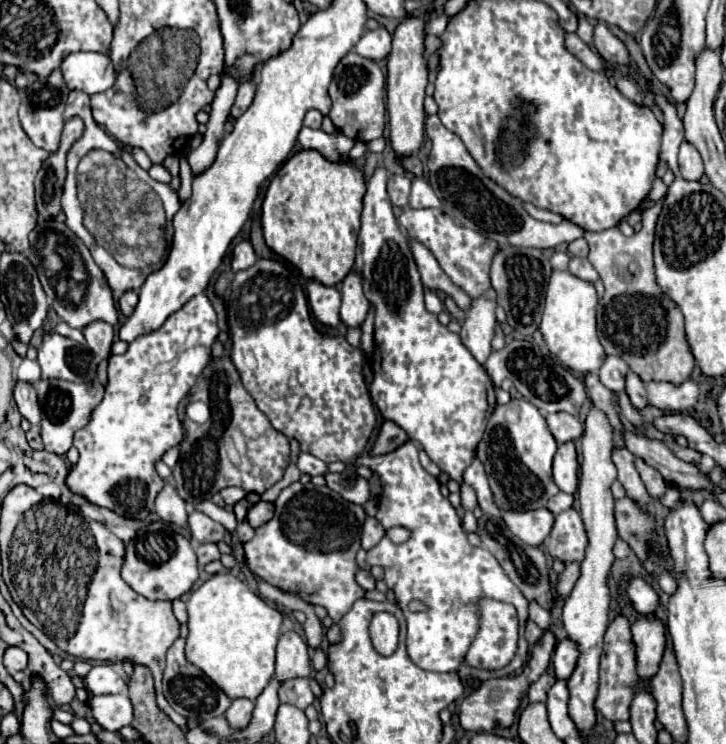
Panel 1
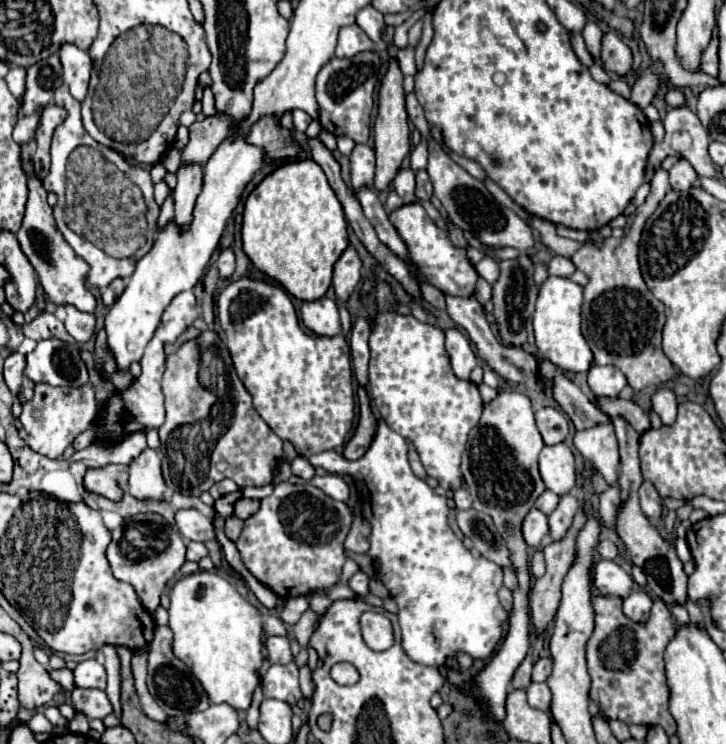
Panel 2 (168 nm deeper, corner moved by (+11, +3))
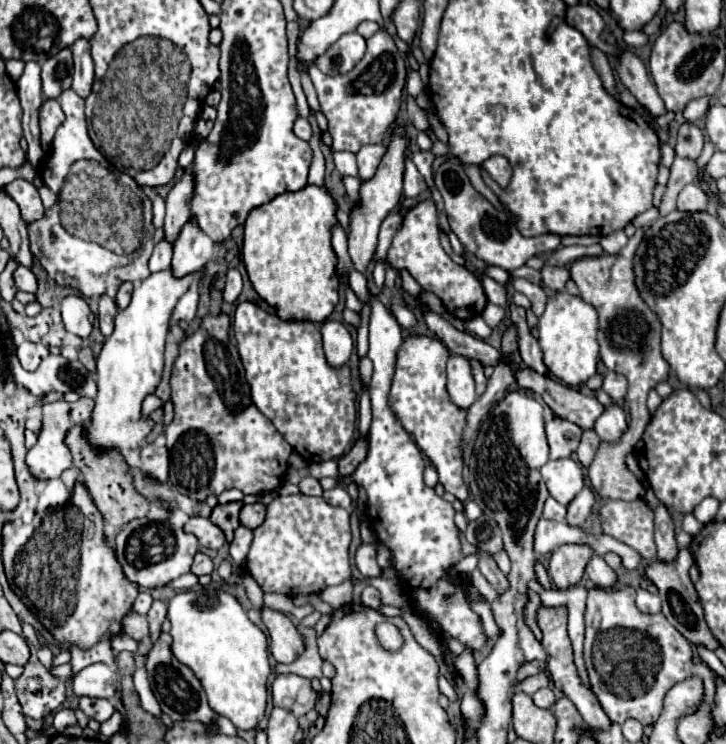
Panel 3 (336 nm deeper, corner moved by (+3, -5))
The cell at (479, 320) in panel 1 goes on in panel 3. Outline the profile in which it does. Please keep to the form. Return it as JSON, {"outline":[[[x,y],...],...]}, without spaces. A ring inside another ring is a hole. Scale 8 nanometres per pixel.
{"outline":[[[452,353],[448,359],[448,393],[452,397],[452,403],[464,409],[476,401],[470,361],[456,353]]]}

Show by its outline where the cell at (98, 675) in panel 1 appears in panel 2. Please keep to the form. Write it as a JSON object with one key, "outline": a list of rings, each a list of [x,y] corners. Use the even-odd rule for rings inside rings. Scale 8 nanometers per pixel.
{"outline":[[[88,659],[76,665],[74,669],[74,685],[82,689],[106,689],[106,671],[98,659]]]}

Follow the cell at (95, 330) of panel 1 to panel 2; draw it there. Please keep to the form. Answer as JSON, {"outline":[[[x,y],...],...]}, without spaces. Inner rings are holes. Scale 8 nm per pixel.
{"outline":[[[66,305],[66,331],[78,341],[78,343],[86,343],[94,333],[96,333],[96,317],[92,313],[84,313],[78,311],[74,305]]]}

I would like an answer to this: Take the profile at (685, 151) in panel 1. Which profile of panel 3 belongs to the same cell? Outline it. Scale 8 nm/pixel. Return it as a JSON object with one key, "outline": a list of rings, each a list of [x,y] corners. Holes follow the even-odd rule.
{"outline":[[[690,183],[680,191],[678,209],[696,211],[696,209],[706,209],[706,207],[708,207],[708,197],[696,183]]]}

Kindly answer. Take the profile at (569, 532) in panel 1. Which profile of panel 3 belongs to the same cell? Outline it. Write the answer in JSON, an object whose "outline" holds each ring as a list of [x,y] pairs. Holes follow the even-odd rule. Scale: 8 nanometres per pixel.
{"outline":[[[586,487],[586,489],[582,489],[582,491],[572,499],[572,503],[568,505],[566,523],[568,523],[568,525],[572,525],[572,527],[580,527],[580,525],[584,523],[584,519],[588,517],[588,513],[592,511],[594,503],[596,503],[594,493],[592,493],[588,487]]]}

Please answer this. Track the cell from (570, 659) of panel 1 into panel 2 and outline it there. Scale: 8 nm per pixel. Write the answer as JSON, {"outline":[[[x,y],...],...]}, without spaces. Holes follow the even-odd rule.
{"outline":[[[540,659],[532,669],[532,681],[546,681],[552,673],[552,659]]]}

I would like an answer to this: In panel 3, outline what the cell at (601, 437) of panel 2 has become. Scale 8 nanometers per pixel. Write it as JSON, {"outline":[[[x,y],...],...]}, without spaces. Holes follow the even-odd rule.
{"outline":[[[618,405],[606,407],[606,411],[594,423],[594,431],[600,435],[600,441],[606,443],[616,443],[626,429],[628,429],[626,415],[624,409]]]}

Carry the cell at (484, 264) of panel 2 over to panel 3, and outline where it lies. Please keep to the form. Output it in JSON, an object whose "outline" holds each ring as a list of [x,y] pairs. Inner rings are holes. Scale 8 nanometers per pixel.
{"outline":[[[514,277],[510,285],[512,285],[514,291],[520,291],[520,293],[528,295],[528,299],[532,301],[532,309],[534,309],[536,315],[542,315],[544,313],[544,307],[546,307],[546,299],[548,297],[546,297],[546,293],[544,293],[544,289],[540,285],[534,285],[534,283],[530,283],[526,279],[518,279],[518,277]]]}

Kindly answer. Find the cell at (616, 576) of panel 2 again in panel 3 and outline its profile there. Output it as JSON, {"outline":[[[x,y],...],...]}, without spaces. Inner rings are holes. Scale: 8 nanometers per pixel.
{"outline":[[[594,555],[592,561],[586,565],[586,573],[592,579],[592,583],[596,587],[600,587],[600,589],[612,589],[616,585],[616,581],[618,581],[616,571],[612,567],[608,567],[606,561],[602,557],[598,557],[598,555]]]}

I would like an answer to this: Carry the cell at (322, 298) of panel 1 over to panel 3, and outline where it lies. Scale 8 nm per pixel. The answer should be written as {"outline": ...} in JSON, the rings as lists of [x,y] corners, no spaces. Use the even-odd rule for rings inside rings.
{"outline":[[[324,321],[322,323],[322,339],[324,339],[324,353],[326,359],[332,367],[340,367],[346,365],[352,349],[354,349],[354,341],[348,333],[348,329],[344,327],[344,323],[338,321]]]}

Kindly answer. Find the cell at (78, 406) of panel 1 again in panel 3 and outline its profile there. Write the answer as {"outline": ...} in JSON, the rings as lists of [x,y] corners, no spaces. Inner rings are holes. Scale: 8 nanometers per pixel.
{"outline":[[[84,397],[74,403],[56,401],[56,403],[42,405],[42,427],[38,431],[38,443],[26,455],[26,463],[28,463],[28,469],[32,469],[32,475],[40,479],[54,479],[54,477],[60,477],[62,471],[72,467],[72,453],[66,445],[66,433],[74,425],[80,425],[80,427],[88,425],[92,419],[92,409],[94,409],[94,399],[84,399]]]}

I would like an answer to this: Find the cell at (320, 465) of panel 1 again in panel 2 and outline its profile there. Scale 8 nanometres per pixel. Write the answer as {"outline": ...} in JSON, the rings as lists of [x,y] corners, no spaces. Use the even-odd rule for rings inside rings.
{"outline":[[[296,457],[292,461],[292,473],[296,477],[302,477],[304,481],[310,481],[314,477],[314,467],[304,459],[304,457]]]}

